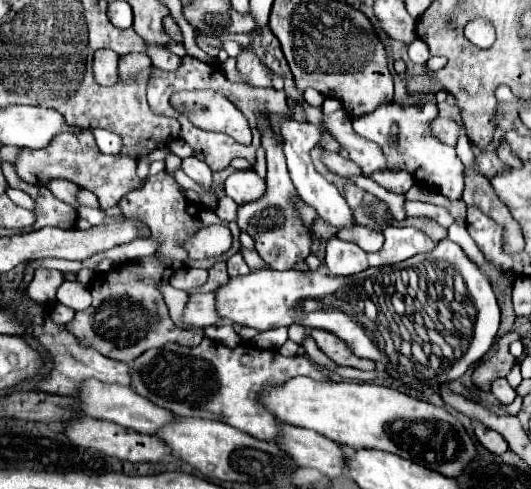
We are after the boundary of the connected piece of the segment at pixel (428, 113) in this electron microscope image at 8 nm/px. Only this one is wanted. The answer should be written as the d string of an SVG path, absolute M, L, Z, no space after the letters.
M382 104L378 110L374 110L372 114L366 116L358 116L354 120L354 132L358 136L364 136L366 140L376 142L382 150L384 146L388 146L388 132L392 128L392 124L396 122L400 128L400 140L398 140L398 148L394 150L394 156L388 156L388 168L390 170L406 170L414 176L416 182L426 184L434 190L438 190L438 194L442 194L448 200L460 200L462 198L462 190L464 190L464 164L460 162L460 158L456 156L456 150L448 144L442 144L432 132L430 132L430 124L434 122L434 118L438 117L438 107L436 104L420 104L420 106L406 106L406 104Z

